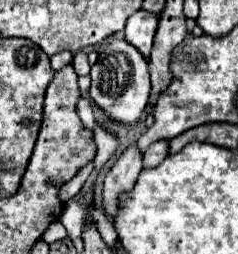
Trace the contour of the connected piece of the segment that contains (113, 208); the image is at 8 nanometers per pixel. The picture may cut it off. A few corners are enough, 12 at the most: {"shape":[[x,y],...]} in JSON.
{"shape":[[133,145],[105,175],[103,209],[111,221],[121,193],[135,187],[143,155]]}

